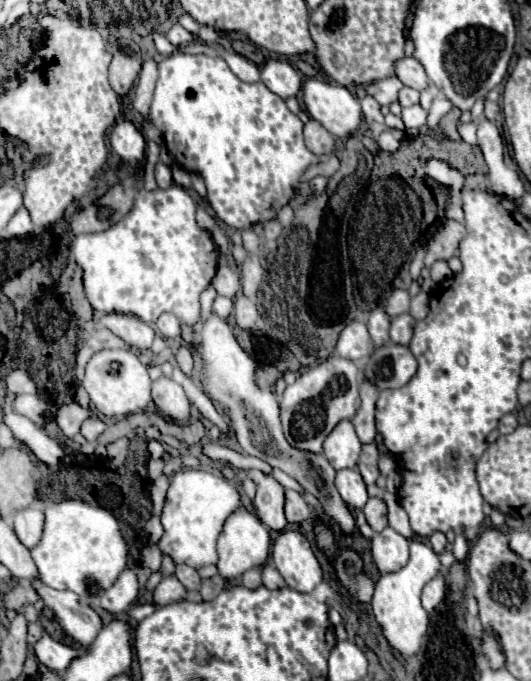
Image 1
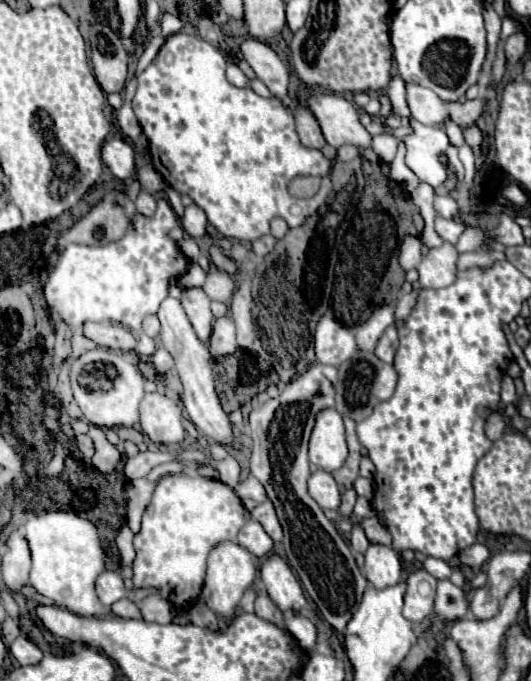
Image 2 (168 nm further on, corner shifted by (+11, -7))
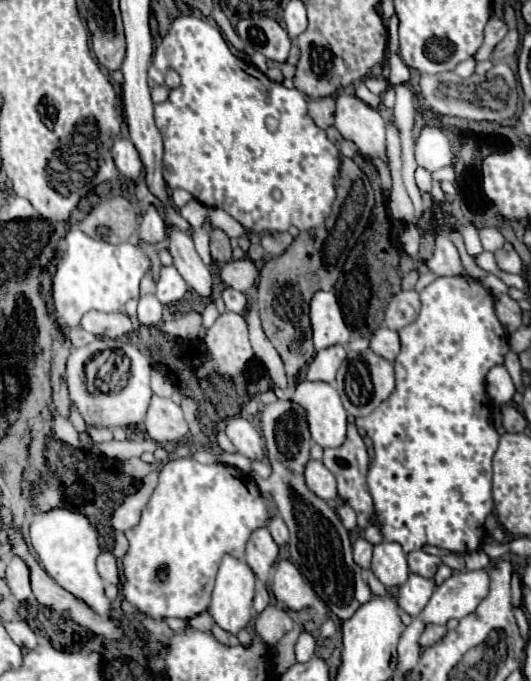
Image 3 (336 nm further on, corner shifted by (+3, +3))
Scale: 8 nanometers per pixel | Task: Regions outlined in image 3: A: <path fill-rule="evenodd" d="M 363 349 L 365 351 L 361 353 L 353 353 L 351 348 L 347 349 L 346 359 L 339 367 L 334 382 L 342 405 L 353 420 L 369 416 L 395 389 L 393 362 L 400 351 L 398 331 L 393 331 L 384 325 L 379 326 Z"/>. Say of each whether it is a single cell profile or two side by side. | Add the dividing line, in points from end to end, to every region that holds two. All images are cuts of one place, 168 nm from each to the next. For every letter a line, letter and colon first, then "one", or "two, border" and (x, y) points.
A: two, border (366, 346), (378, 356), (382, 356), (392, 363)

